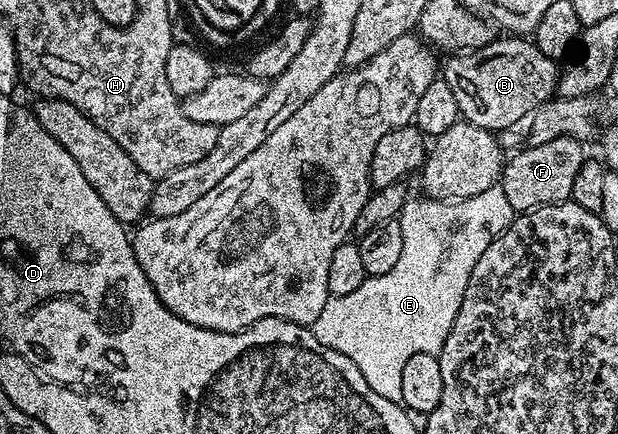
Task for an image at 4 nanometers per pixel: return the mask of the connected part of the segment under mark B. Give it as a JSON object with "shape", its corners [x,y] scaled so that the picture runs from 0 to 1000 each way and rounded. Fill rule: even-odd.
{"shape":[[[807,85],[777,113],[739,120],[715,150],[715,184],[733,212],[746,272],[767,293],[798,302],[825,293],[851,256],[895,230],[903,205],[903,150],[895,134],[877,127],[859,92]]]}

